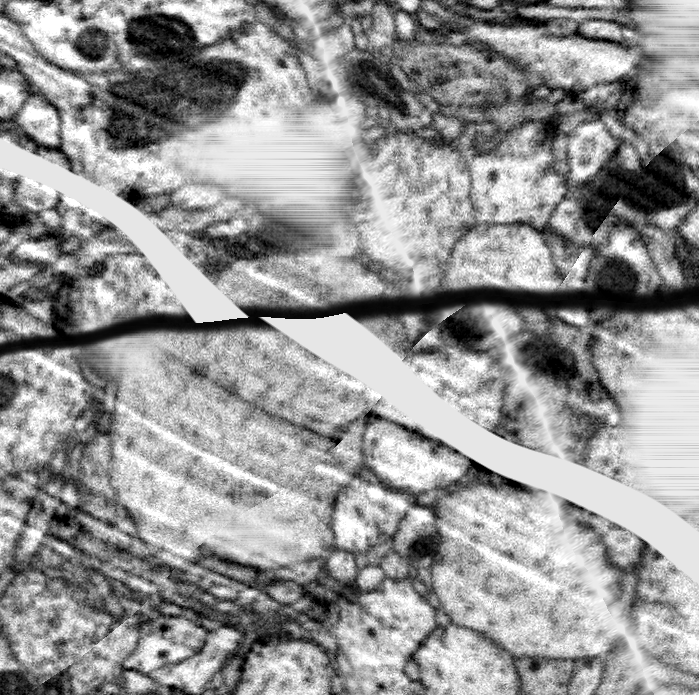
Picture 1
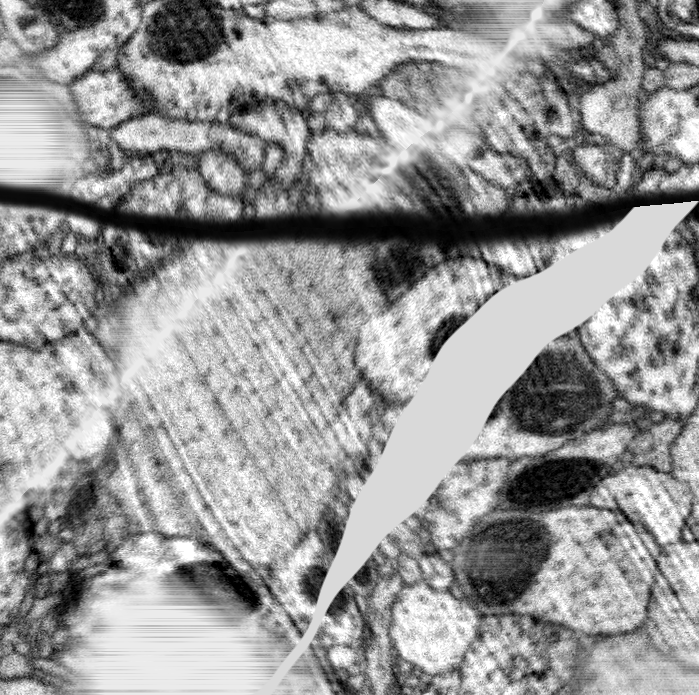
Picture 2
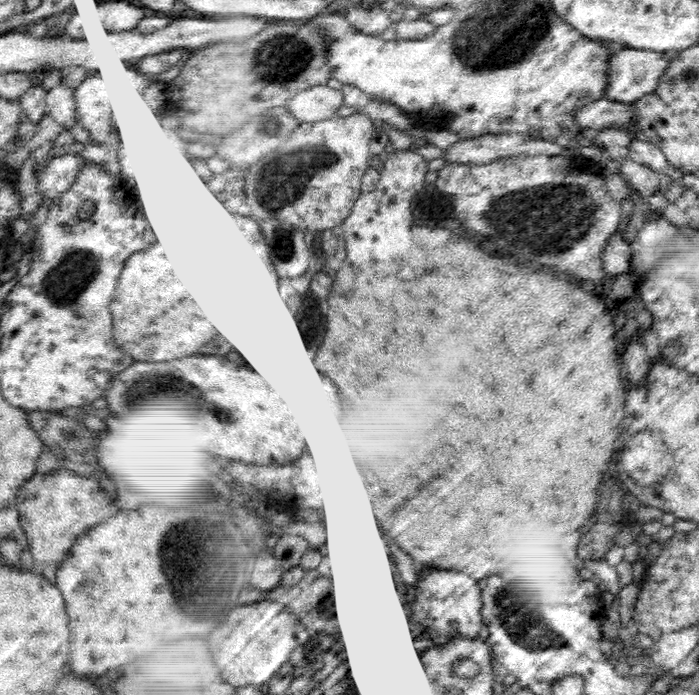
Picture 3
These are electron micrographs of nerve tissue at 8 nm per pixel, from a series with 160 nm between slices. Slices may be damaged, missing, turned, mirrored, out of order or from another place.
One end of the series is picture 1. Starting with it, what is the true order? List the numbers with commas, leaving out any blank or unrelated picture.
1, 3, 2

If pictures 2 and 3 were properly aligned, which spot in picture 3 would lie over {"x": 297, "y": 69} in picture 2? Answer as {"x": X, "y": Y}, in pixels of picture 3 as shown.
{"x": 388, "y": 81}

